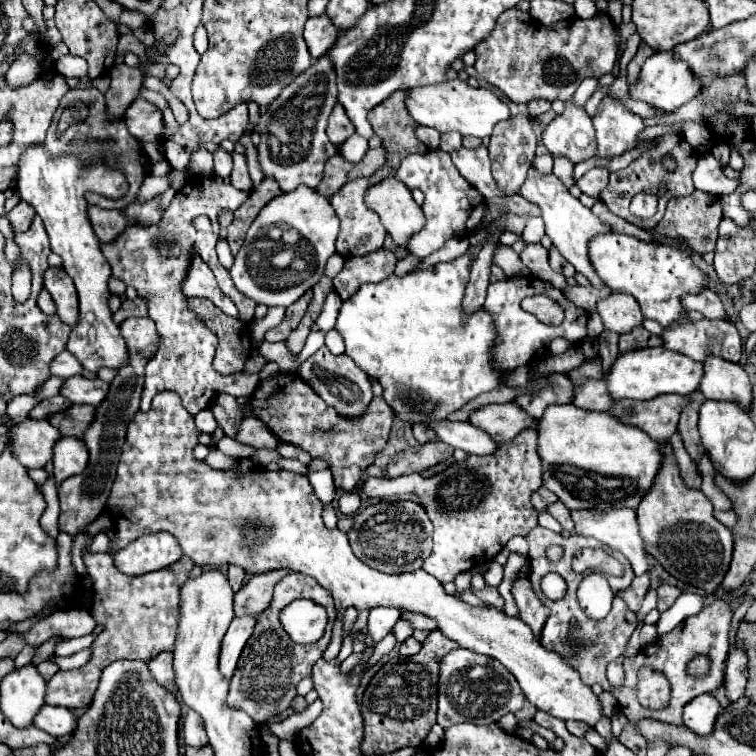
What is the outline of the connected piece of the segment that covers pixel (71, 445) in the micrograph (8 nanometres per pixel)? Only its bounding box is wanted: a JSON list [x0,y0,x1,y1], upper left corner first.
[53,437,89,485]

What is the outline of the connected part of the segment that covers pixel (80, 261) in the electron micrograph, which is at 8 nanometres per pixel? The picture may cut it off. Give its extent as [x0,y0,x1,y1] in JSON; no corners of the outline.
[17,145,129,373]

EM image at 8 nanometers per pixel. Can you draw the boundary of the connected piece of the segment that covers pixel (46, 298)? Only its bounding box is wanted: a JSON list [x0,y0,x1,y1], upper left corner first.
[37,289,57,315]

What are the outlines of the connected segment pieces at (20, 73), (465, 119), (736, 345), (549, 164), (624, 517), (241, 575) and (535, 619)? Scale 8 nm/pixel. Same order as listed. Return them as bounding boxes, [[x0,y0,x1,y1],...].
[[5,55,39,87],[407,79,511,139],[663,313,743,363],[533,153,553,175],[571,509,649,575],[227,567,245,591],[511,579,549,639]]

